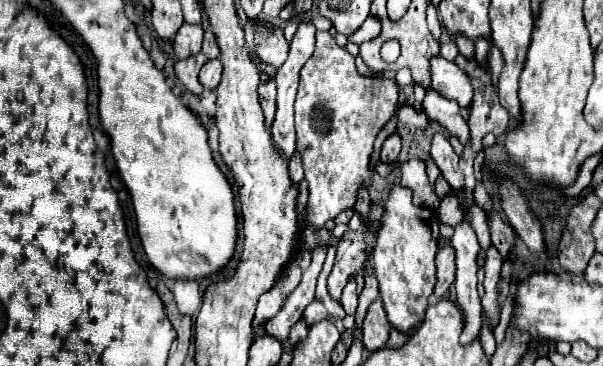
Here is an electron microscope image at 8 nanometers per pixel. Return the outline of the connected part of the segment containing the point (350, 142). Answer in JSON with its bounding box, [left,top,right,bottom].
[295,32,399,228]

